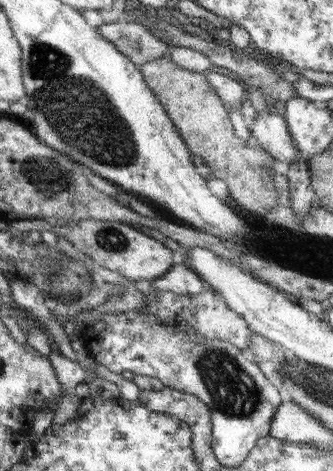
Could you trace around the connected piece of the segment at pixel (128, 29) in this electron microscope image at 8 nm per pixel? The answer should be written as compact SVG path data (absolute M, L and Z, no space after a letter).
M120 19L102 24L99 32L139 67L169 54L171 46L157 38L145 25Z

